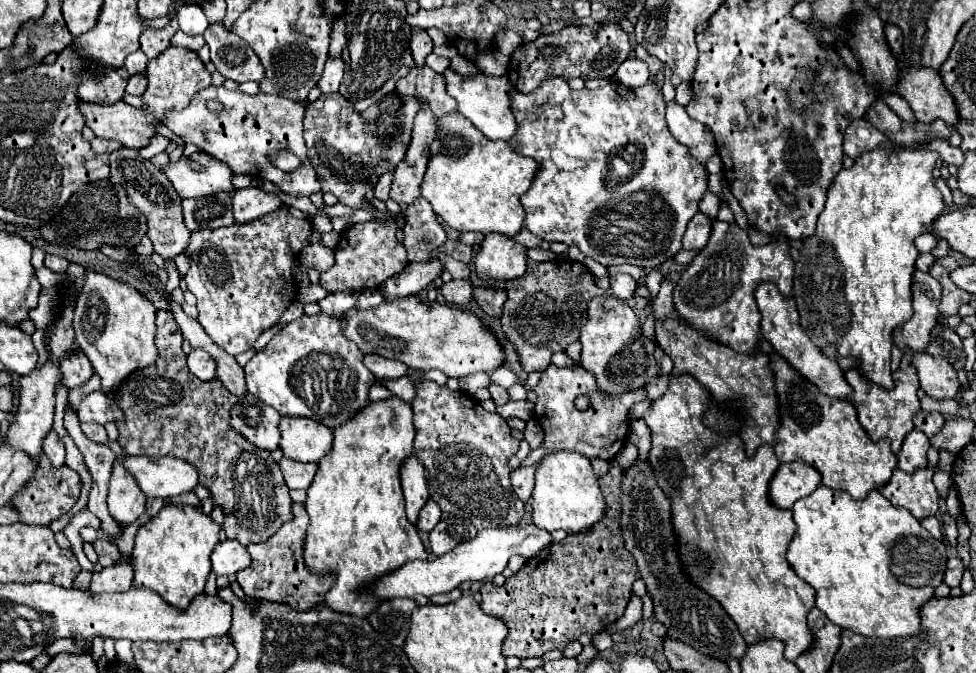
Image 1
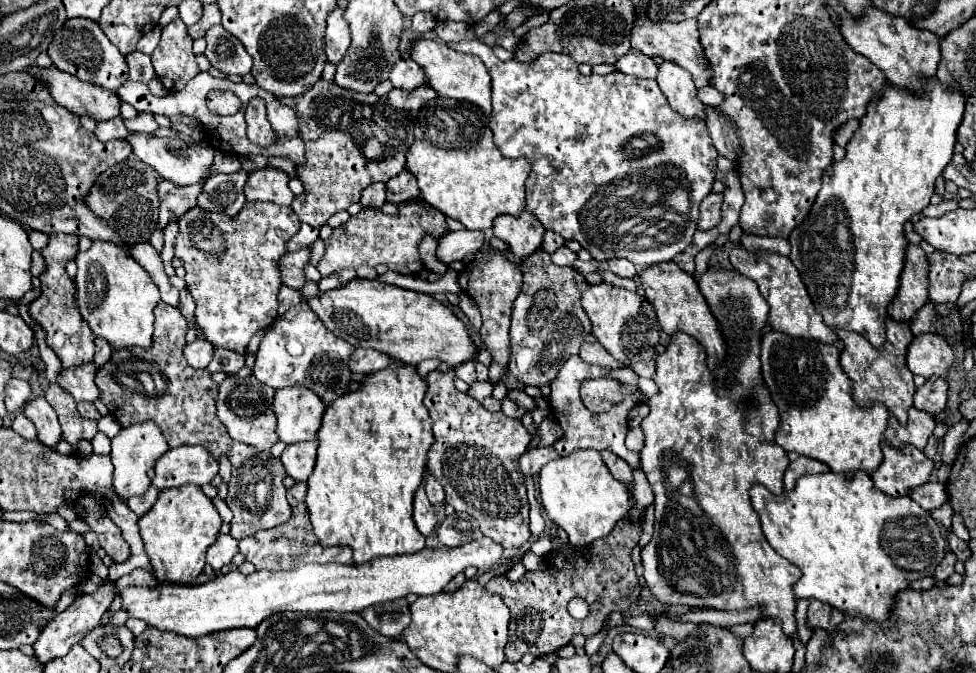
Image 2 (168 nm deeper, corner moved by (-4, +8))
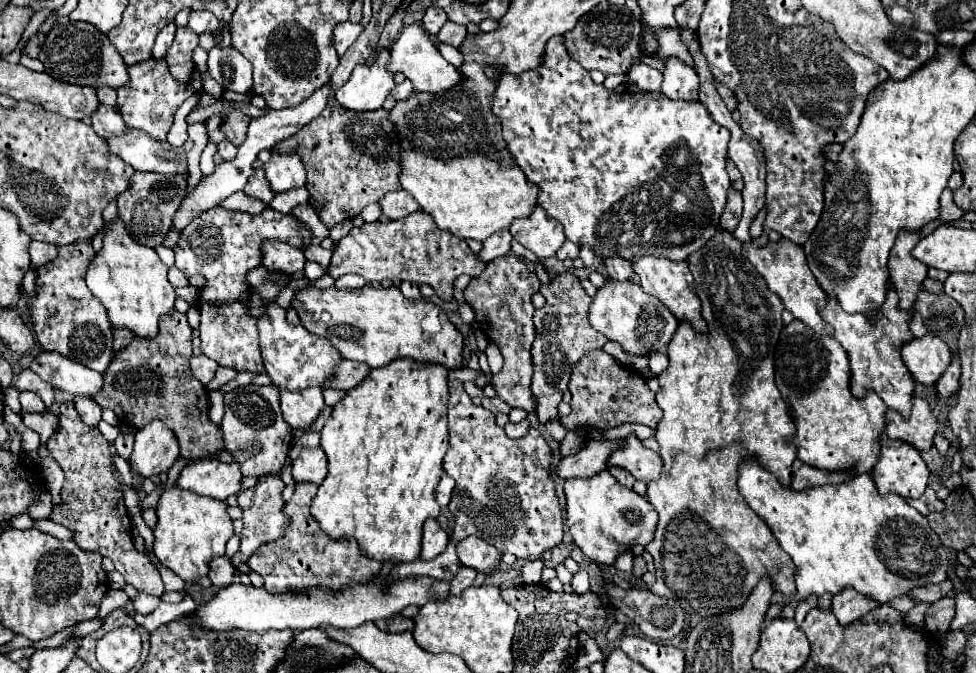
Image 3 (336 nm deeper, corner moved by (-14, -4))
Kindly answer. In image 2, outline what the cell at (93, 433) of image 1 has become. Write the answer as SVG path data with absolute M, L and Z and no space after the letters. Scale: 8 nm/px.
M80 402L78 404L78 412L80 412L80 416L82 418L90 418L90 420L100 420L102 416L100 416L100 412L96 410L96 406L94 404L90 404L90 402Z

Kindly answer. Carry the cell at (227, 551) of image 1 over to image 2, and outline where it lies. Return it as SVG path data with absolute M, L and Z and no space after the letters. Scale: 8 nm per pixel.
M220 534L216 542L208 548L206 562L218 572L222 566L230 564L230 560L238 554L238 540L234 540L230 534Z

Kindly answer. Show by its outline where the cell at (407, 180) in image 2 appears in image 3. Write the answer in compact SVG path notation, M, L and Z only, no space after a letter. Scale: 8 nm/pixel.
M398 190L398 192L388 192L380 198L378 202L382 216L386 216L388 220L400 220L416 210L420 210L418 202L414 202L412 194L406 194L406 190Z

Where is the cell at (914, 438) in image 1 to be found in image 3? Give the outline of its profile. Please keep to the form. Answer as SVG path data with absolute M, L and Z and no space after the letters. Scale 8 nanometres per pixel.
M916 394L912 398L912 412L908 418L890 408L886 410L884 418L886 418L886 428L884 428L886 436L892 440L902 440L914 446L916 450L930 448L932 438L938 432L938 420L932 414L930 404Z

